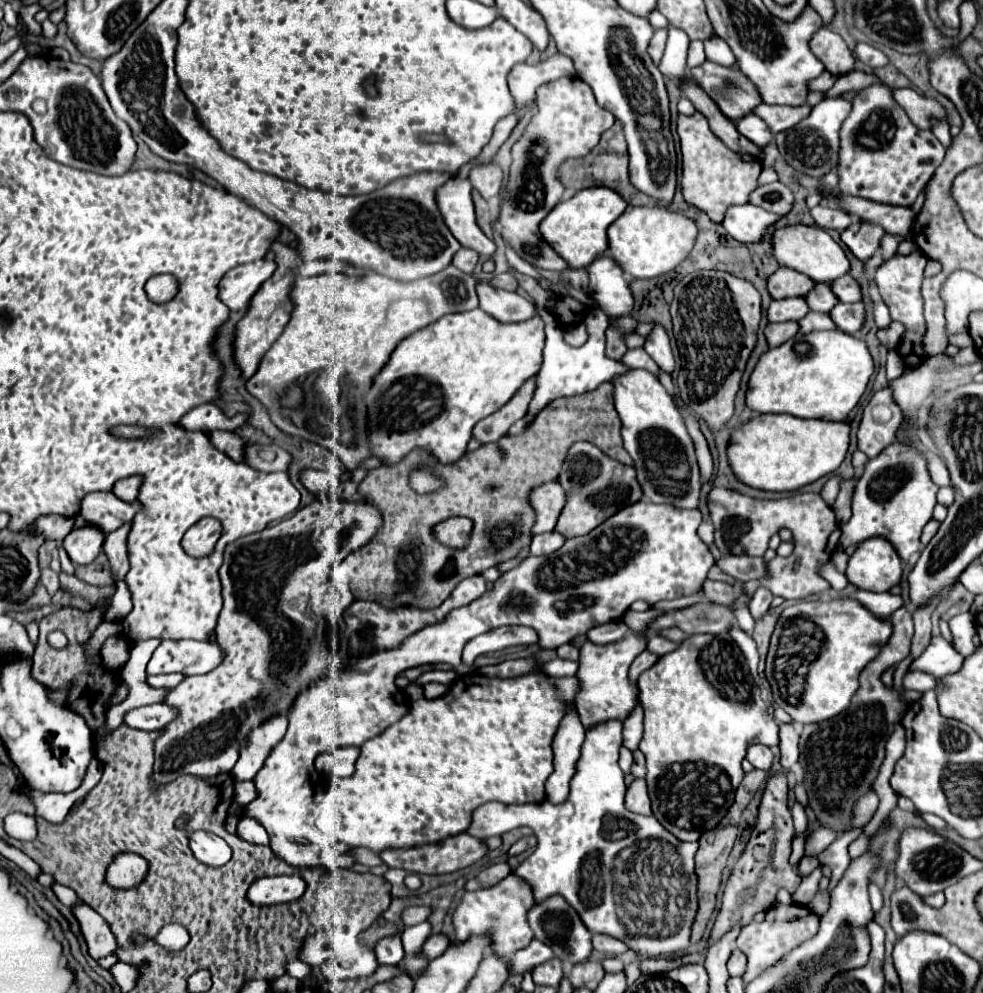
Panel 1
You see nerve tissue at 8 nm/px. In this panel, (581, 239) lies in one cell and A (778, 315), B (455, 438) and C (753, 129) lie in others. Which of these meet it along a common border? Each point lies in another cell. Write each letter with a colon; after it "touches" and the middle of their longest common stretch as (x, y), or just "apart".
A: apart
B: apart
C: apart

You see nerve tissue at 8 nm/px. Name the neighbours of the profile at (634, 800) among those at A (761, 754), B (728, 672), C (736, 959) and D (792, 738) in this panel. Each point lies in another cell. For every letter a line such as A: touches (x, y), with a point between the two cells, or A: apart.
A: apart
B: touches (648, 795)
C: apart
D: apart

